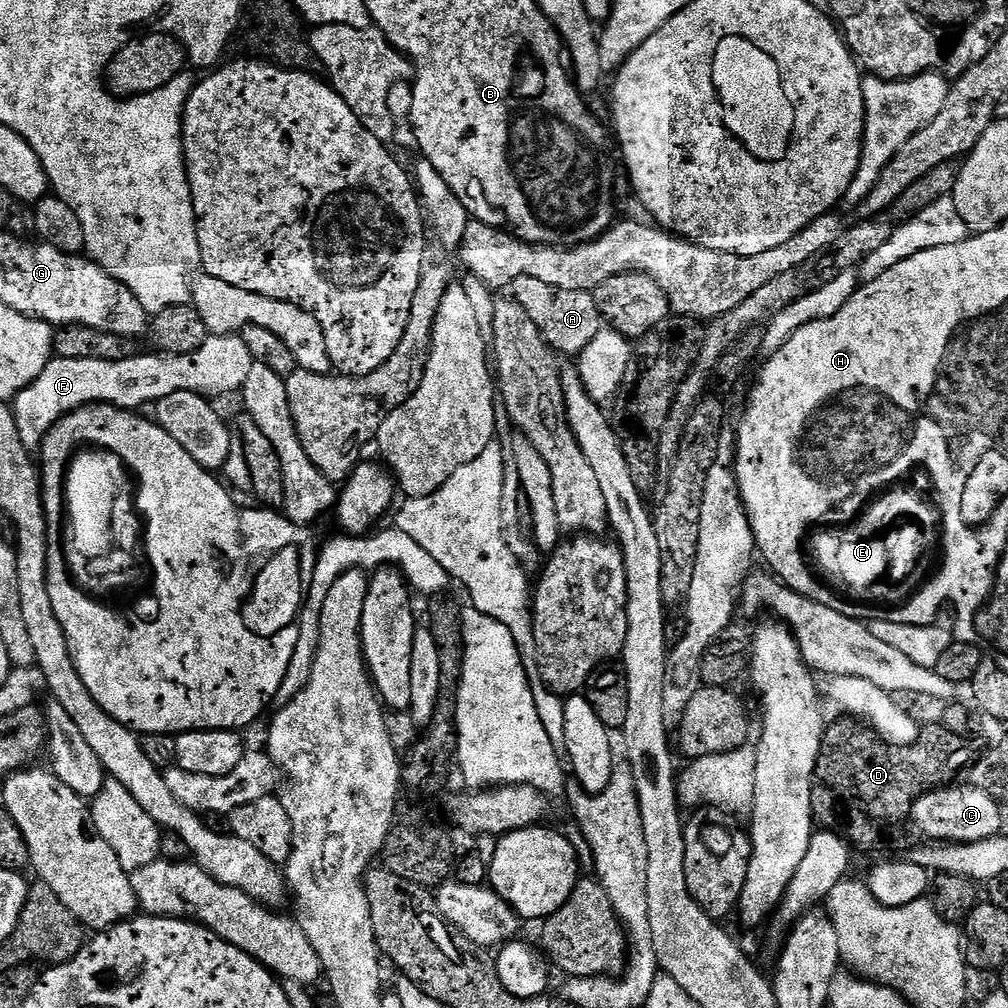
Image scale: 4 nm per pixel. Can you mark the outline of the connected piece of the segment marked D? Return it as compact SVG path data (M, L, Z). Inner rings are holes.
M840 718L837 724L829 723L827 725L824 740L820 744L820 757L816 763L816 773L812 779L812 819L821 829L829 832L837 833L848 841L853 849L861 848L862 851L868 852L872 847L880 848L884 844L884 839L895 830L899 824L907 825L912 815L912 808L916 804L916 799L924 795L925 792L935 792L937 788L943 788L951 785L956 775L963 773L965 769L973 763L974 748L964 748L964 744L960 744L960 739L956 740L958 734L954 734L950 730L946 730L943 724L933 724L925 727L920 733L920 739L914 744L909 744L906 748L893 748L884 743L871 728L865 726L861 721L855 718Z

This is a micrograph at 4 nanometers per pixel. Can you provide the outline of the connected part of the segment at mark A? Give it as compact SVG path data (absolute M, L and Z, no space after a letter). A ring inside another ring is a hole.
M523 276L510 285L510 296L519 302L526 314L530 314L530 318L534 318L534 326L538 326L552 351L561 357L579 357L602 330L602 317L592 292L562 290L558 286L541 282L538 278Z

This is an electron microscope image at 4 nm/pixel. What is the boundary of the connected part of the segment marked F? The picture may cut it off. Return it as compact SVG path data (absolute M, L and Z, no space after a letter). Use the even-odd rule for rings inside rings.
M209 335L208 341L198 350L181 356L155 354L156 356L143 356L137 354L129 356L126 360L91 360L90 358L52 358L42 374L22 390L14 399L14 411L18 434L24 445L30 450L36 450L43 445L44 437L64 416L86 408L90 404L112 404L116 408L140 410L143 404L155 405L157 400L166 398L170 394L179 392L196 392L205 398L224 396L227 392L239 393L244 387L253 358L250 350L246 350L243 335L231 336Z

